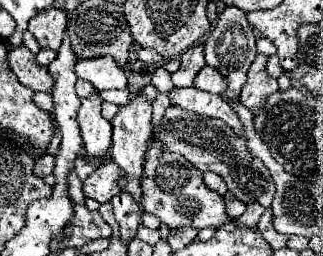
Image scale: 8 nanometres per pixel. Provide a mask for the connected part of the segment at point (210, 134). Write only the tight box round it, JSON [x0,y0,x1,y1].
[154,106,276,208]

